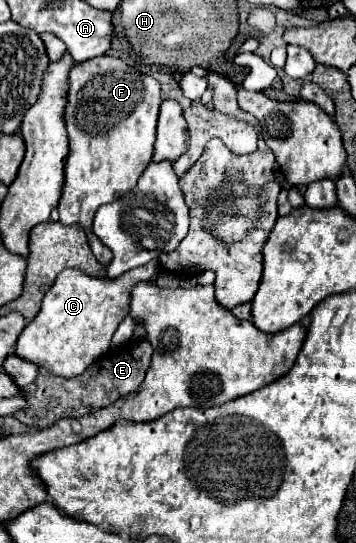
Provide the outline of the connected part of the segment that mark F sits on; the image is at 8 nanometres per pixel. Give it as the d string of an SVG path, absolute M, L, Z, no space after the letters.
M97 56L75 64L69 82L65 122L71 150L65 164L63 194L57 206L59 220L61 224L83 226L95 258L103 266L109 266L113 254L93 234L93 214L99 206L129 192L151 162L161 86L155 78L137 72L113 56Z

